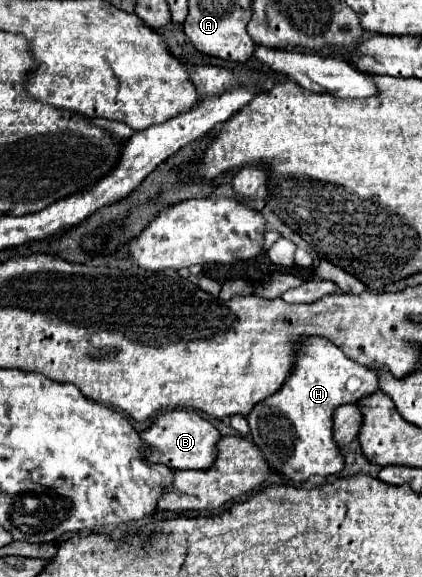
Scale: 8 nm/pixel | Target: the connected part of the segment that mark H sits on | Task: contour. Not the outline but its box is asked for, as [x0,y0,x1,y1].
[247,337,379,483]

